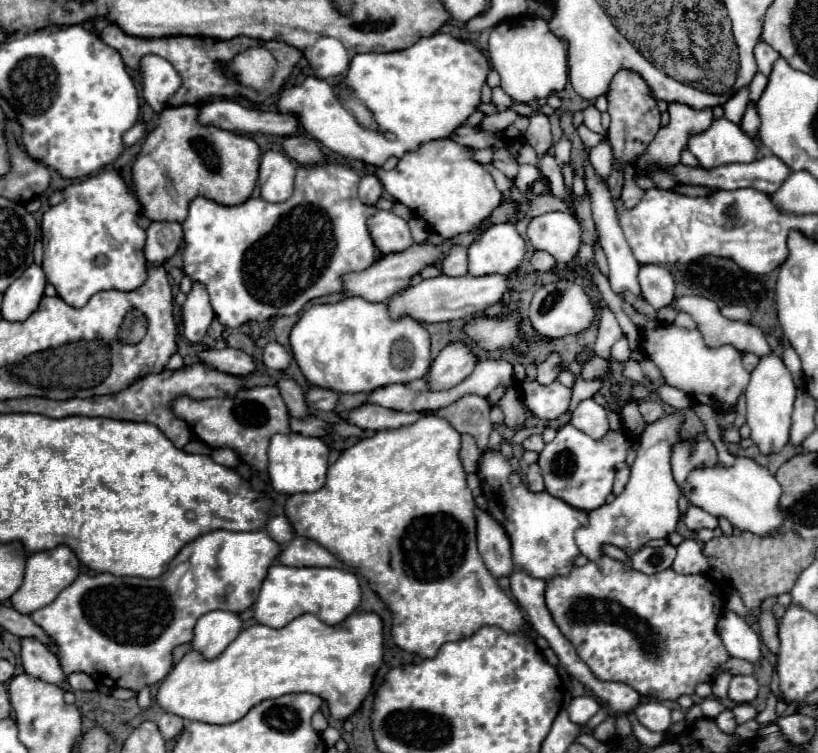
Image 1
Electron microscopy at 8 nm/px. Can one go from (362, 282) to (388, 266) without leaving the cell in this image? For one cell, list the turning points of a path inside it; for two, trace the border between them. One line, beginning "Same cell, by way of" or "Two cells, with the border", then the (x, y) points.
Same cell, by way of (375, 273)

